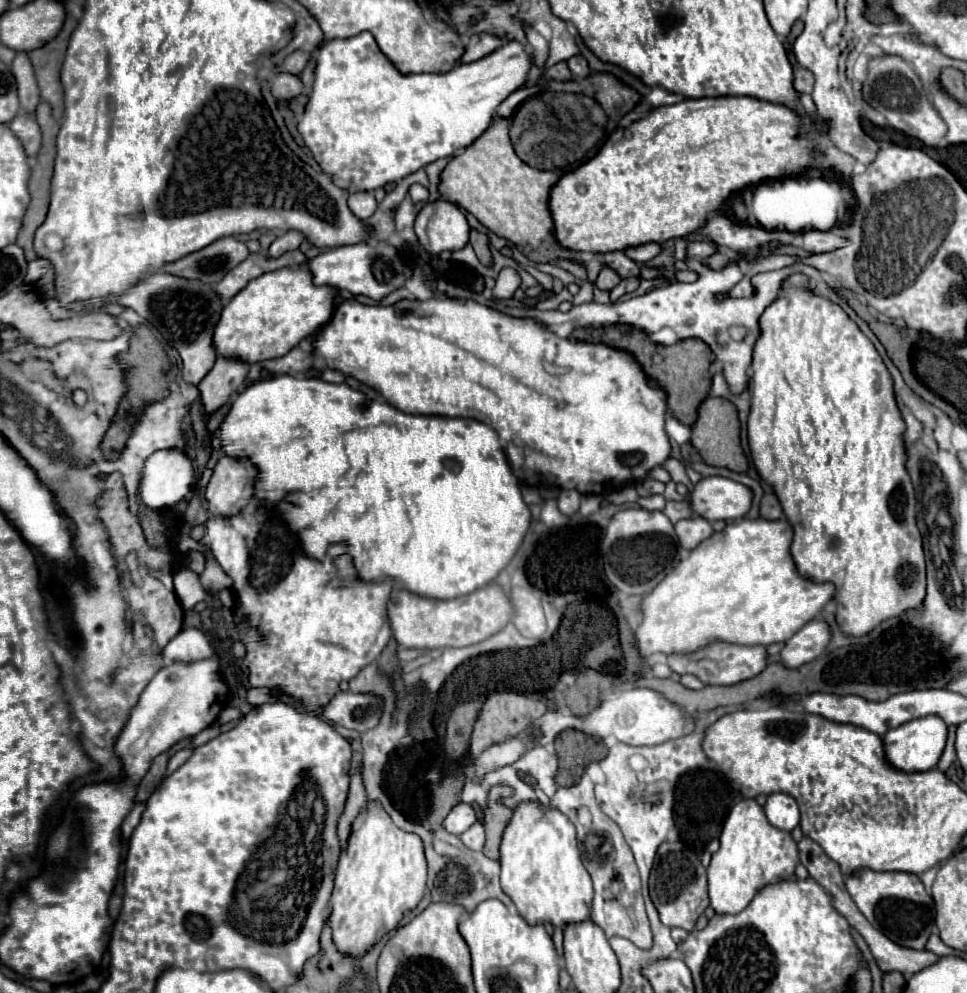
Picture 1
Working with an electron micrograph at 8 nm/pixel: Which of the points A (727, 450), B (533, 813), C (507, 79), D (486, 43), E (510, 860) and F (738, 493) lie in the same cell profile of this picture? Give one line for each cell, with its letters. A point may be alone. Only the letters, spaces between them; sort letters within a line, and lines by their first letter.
A
B E
C
D
F

